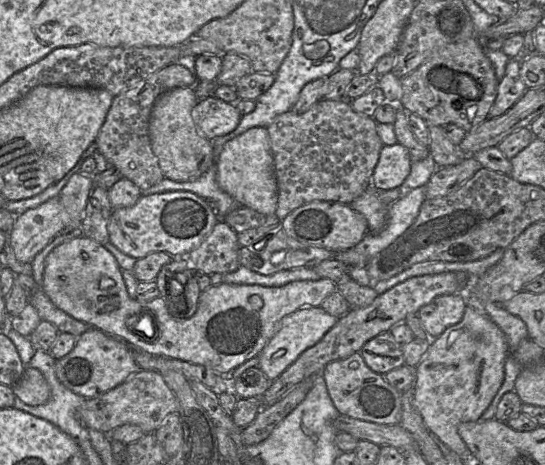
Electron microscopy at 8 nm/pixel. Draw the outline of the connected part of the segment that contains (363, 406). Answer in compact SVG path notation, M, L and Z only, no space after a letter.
M359 352L327 364L321 372L329 396L343 416L384 425L400 424L402 416L401 394L383 375L372 371Z

